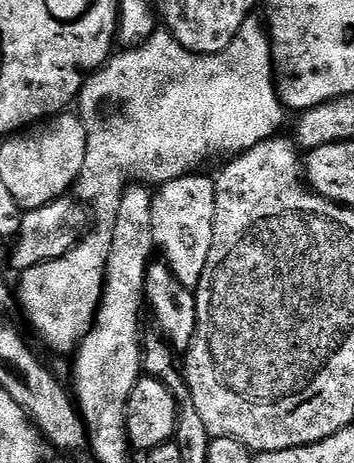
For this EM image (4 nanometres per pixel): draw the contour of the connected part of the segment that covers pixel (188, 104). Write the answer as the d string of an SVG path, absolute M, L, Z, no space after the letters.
M249 17L245 21L242 29L238 29L238 33L234 37L232 44L221 55L193 55L191 51L187 51L166 29L157 29L143 43L133 46L131 49L124 50L128 51L122 52L121 55L119 53L113 54L103 67L100 67L88 76L87 81L82 85L78 100L78 108L80 107L78 115L79 118L83 119L84 126L88 128L88 136L86 137L86 161L82 161L80 176L76 178L74 195L79 202L84 204L85 208L90 209L95 222L91 224L90 230L85 234L84 238L75 247L70 249L70 253L66 253L54 261L46 261L42 265L34 265L30 269L19 272L18 275L18 279L20 279L20 307L24 310L24 315L28 318L29 325L40 334L41 341L56 355L75 356L78 344L88 335L92 329L93 321L96 320L96 310L104 292L104 274L106 273L106 263L110 257L112 230L116 224L118 207L122 205L122 197L124 196L125 189L137 181L143 181L148 185L153 185L152 183L163 185L183 175L199 172L203 168L200 166L207 159L216 159L219 155L224 155L223 157L242 155L254 145L273 138L279 132L276 130L284 123L284 115L286 116L286 108L280 102L280 94L276 92L276 81L272 73L272 41L265 24L261 20L259 23L256 17Z

